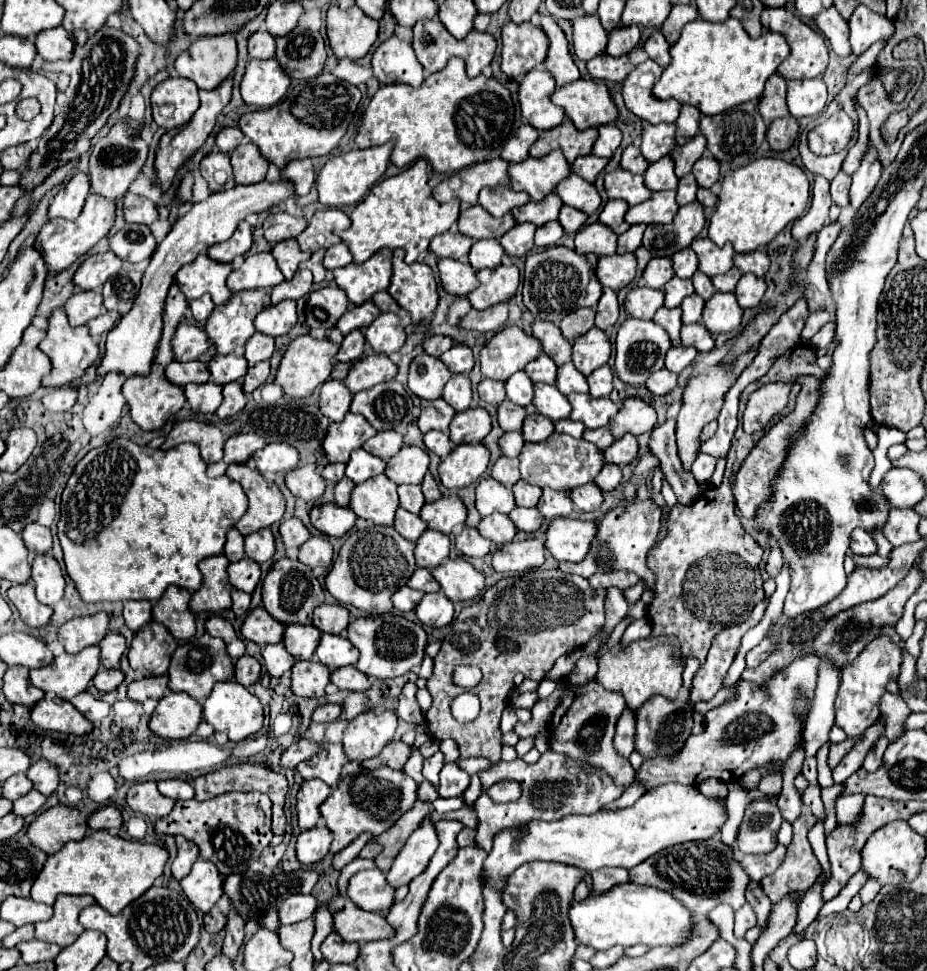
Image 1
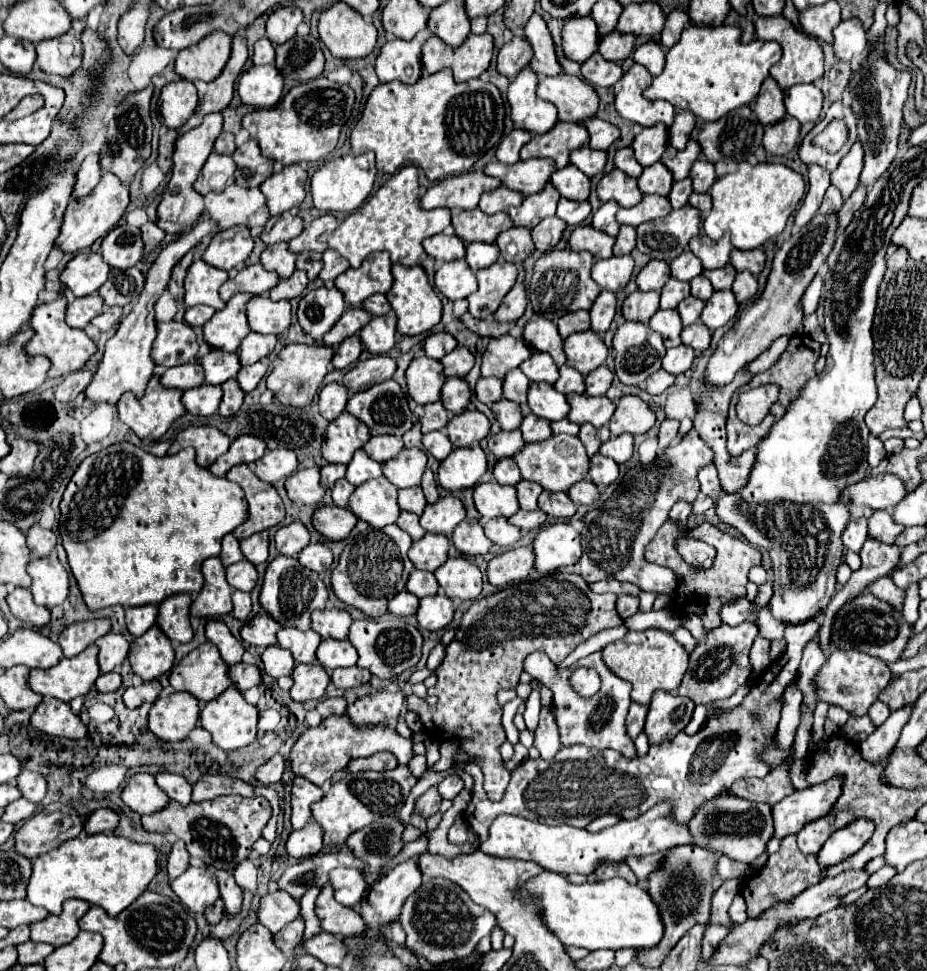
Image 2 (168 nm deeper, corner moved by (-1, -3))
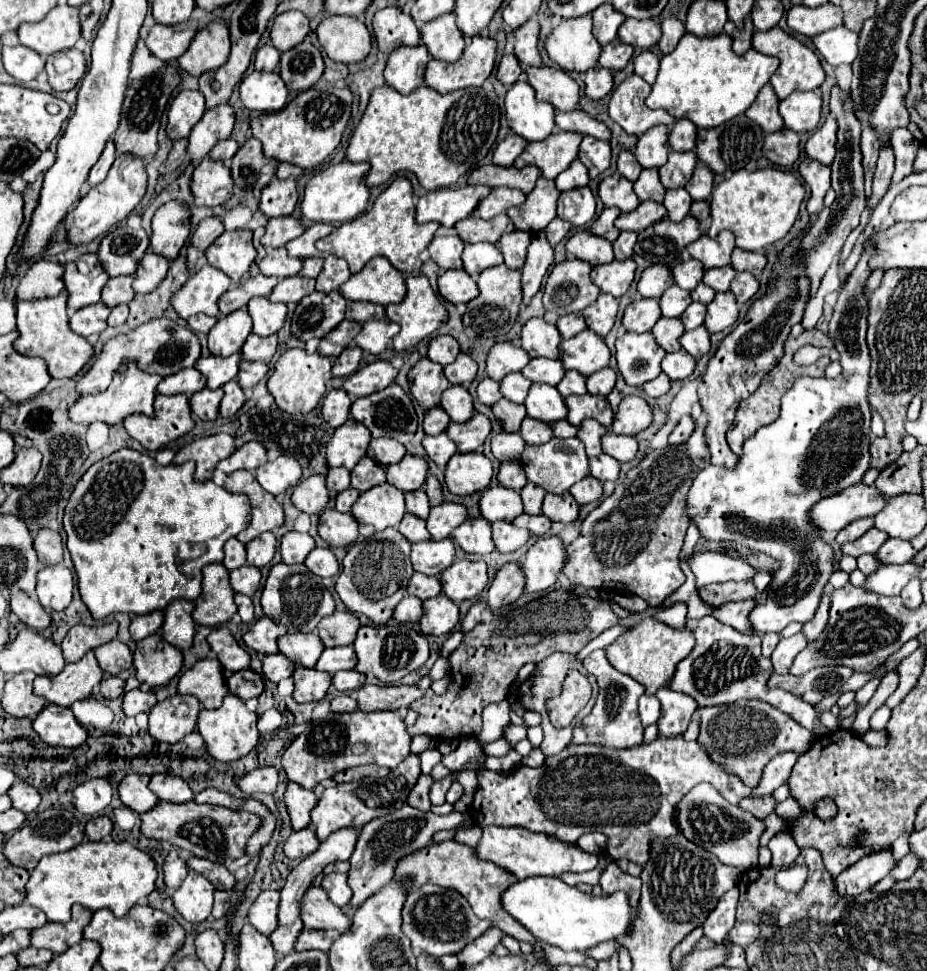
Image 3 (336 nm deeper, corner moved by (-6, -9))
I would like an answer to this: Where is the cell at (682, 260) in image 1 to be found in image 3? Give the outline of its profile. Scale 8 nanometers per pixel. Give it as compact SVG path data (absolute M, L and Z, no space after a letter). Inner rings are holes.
M687 259L687 261L683 261L683 263L679 263L679 265L673 267L675 283L677 283L681 289L687 289L687 291L695 289L695 285L701 283L703 273L705 273L703 265L701 265L699 261L695 261L695 259Z

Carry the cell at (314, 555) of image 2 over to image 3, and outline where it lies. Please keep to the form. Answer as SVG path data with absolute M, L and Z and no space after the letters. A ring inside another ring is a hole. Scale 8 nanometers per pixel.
M313 549L307 555L305 565L311 573L319 577L335 577L339 573L339 561L331 549Z

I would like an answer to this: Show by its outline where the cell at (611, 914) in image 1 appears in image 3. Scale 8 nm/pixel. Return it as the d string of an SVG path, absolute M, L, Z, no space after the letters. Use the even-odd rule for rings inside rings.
M529 877L517 881L501 895L503 909L527 927L541 943L561 947L565 951L587 951L599 943L617 937L629 937L635 931L635 911L625 891L595 897L577 887L569 887L555 877Z

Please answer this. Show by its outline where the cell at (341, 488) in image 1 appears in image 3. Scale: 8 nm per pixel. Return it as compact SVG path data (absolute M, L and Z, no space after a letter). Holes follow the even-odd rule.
M353 487L345 489L343 493L339 493L339 495L337 495L337 511L349 513L351 507L353 507L353 503L357 501L357 497L359 497L359 491L353 489Z

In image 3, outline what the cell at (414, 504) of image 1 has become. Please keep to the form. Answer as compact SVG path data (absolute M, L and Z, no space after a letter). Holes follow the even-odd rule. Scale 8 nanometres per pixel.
M423 489L405 493L405 501L407 501L407 511L409 513L413 513L413 515L417 515L421 519L429 517L429 499L427 499Z

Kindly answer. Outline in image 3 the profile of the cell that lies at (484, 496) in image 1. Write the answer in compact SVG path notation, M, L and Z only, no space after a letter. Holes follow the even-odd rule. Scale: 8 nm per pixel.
M503 485L487 487L481 495L479 509L481 509L481 515L491 523L493 521L513 521L515 517L523 513L519 493Z

